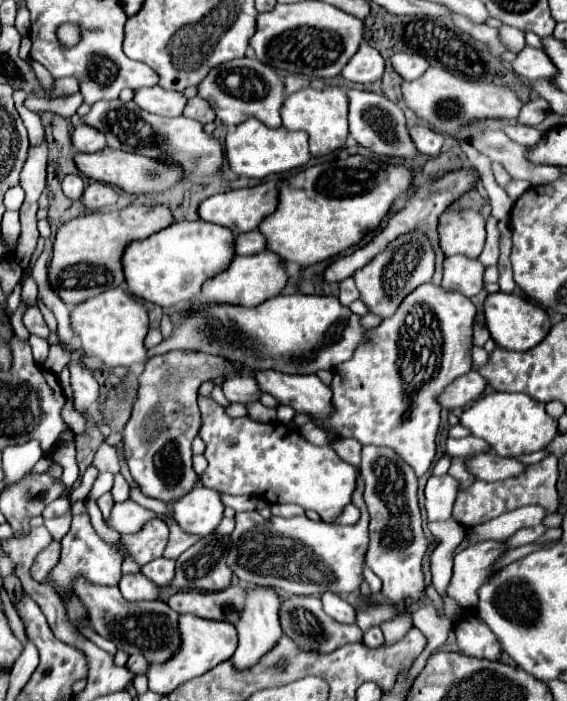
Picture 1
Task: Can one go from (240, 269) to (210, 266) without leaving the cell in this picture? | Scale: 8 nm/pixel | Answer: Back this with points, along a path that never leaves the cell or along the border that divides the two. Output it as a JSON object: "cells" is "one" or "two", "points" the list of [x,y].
{"cells":"two","points":[[198,299],[201,295],[203,284],[219,275],[222,271],[226,271],[236,256]]}

